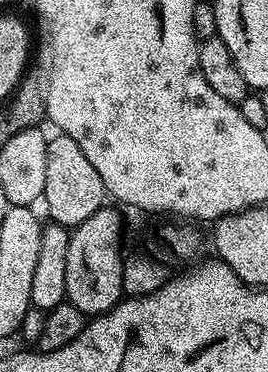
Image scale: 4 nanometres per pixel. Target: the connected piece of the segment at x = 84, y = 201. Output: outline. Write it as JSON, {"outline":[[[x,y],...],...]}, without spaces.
{"outline":[[[58,132],[47,141],[48,157],[46,171],[44,171],[44,192],[41,201],[46,202],[46,210],[50,213],[49,221],[59,226],[73,228],[84,224],[92,212],[96,212],[100,207],[107,205],[108,195],[104,188],[104,180],[100,180],[100,175],[96,168],[92,168],[88,156],[72,140],[72,136]]]}

